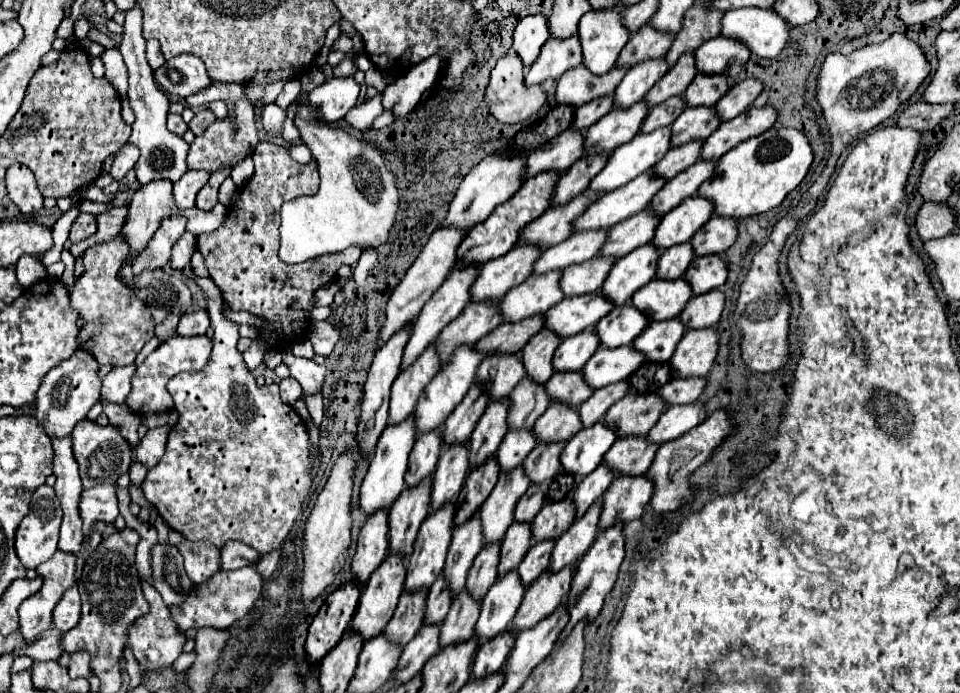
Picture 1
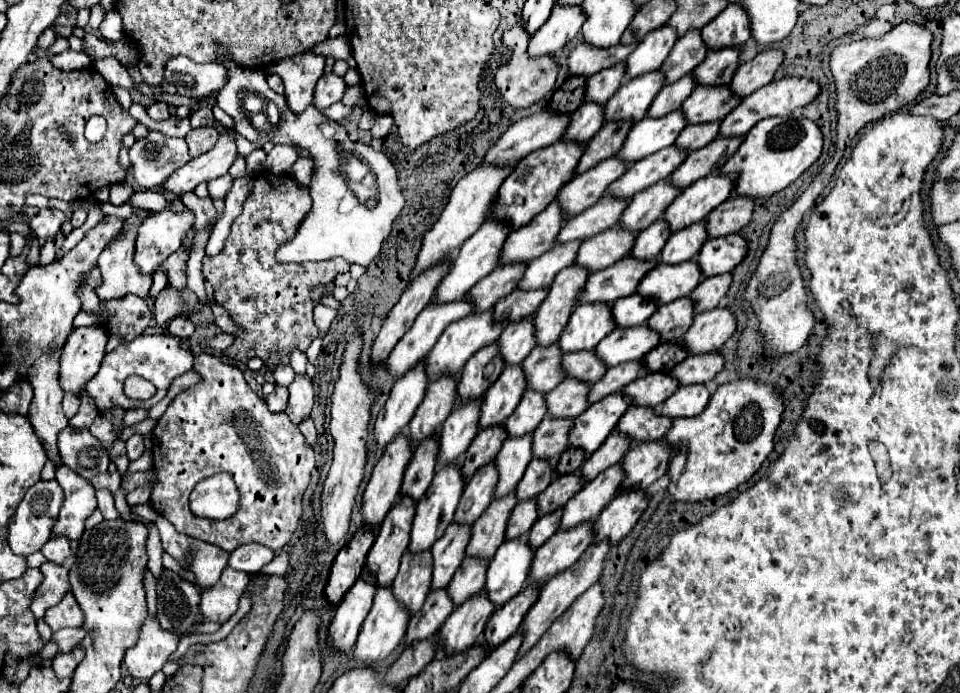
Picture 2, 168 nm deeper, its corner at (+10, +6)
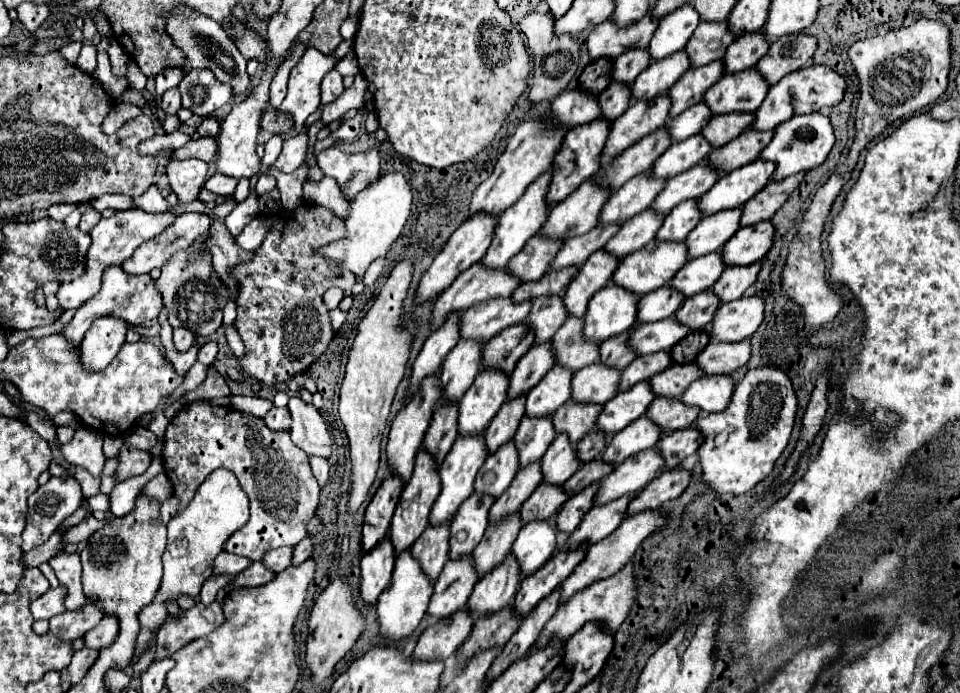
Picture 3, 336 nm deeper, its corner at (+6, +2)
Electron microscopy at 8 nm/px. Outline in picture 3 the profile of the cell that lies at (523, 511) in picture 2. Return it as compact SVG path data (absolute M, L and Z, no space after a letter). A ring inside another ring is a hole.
M540 484L536 488L536 492L520 508L522 524L534 522L534 520L550 520L550 518L554 518L558 508L566 500L568 500L568 496L562 492L562 488L548 488L548 484Z

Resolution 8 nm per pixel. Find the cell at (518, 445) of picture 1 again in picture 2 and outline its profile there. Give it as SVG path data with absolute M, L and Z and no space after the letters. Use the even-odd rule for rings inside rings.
M524 392L520 404L516 406L516 412L508 416L504 426L510 436L524 436L534 432L546 414L548 414L548 408L544 408L544 394Z

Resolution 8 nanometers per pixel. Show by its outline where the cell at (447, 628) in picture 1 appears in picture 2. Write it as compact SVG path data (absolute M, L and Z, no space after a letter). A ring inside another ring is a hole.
M468 560L460 564L454 578L448 584L448 594L454 600L454 606L460 606L470 596L478 594L484 586L484 572L488 570L488 560Z

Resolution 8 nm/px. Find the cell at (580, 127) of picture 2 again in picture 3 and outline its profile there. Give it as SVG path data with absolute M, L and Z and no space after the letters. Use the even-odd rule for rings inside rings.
M610 84L600 96L598 96L598 104L600 104L600 118L614 122L630 104L628 104L628 88L624 88L624 84Z

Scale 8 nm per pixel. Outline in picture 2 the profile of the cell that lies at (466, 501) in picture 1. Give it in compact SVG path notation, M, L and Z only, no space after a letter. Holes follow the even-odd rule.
M496 424L496 428L482 428L464 456L464 466L462 466L464 478L470 480L478 468L490 464L496 458L496 452L500 450L506 438L508 432L504 432L504 424Z

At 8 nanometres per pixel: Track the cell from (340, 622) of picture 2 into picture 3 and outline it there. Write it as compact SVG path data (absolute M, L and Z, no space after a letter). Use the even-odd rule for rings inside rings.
M388 538L374 548L374 552L364 554L360 562L360 598L366 606L374 606L380 592L388 586L396 556L392 556L392 544Z

